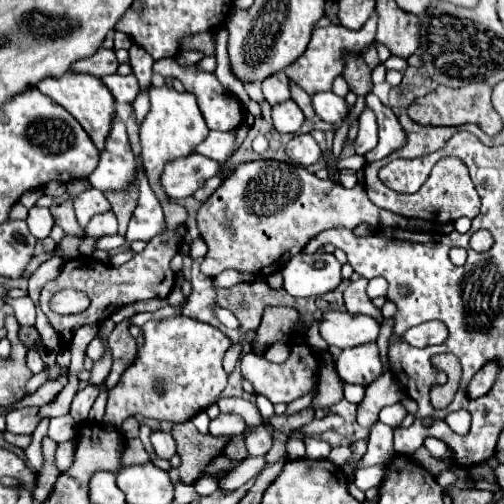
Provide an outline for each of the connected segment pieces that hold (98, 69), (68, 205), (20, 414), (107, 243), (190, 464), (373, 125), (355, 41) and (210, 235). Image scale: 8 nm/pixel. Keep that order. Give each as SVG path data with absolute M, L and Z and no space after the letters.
M99 48L93 56L85 58L85 60L77 60L71 66L73 74L93 74L97 78L103 78L107 74L113 74L117 70L117 58L113 50L107 48Z
M71 200L55 204L49 210L51 210L53 218L55 218L55 224L59 224L65 232L69 232L69 234L83 234L83 230L77 226L75 212L73 212L73 202Z
M17 408L11 410L5 418L7 418L7 432L11 434L33 434L35 426L39 424L37 408Z
M107 236L107 238L99 238L95 244L95 250L115 250L119 246L125 244L123 236Z
M181 422L181 424L175 424L173 426L173 438L177 440L177 454L181 456L181 466L179 466L179 476L185 484L193 484L195 480L211 474L211 476L223 476L227 472L231 472L245 456L247 456L247 450L245 450L245 444L243 444L243 436L237 434L237 436L221 436L221 438L215 438L215 436L203 436L195 426L193 422Z
M365 108L361 112L361 118L359 118L361 126L359 126L359 134L353 142L357 154L365 154L369 150L373 150L377 146L377 118L375 118L375 112L371 112L371 108Z
M371 16L359 30L349 30L343 26L327 26L327 28L315 28L311 42L307 50L285 68L285 74L289 80L293 80L299 88L303 88L309 96L315 96L319 92L329 92L333 88L333 80L341 76L345 68L345 54L361 54L369 44L375 42L375 28L377 28L378 16Z
M257 160L257 162L245 162L235 168L233 174L229 174L223 184L203 202L199 214L199 232L203 240L207 242L207 254L201 262L201 272L209 278L215 278L217 274L225 270L237 270L245 274L253 274L255 278L269 276L273 272L279 272L287 258L299 254L305 244L315 238L319 232L329 228L355 228L357 224L371 224L375 230L381 228L403 228L403 230L429 230L431 222L423 218L405 218L399 214L393 214L389 210L383 210L375 206L367 194L363 184L357 184L355 188L343 188L341 184L333 180L319 180L315 174L307 172L305 168L275 160Z

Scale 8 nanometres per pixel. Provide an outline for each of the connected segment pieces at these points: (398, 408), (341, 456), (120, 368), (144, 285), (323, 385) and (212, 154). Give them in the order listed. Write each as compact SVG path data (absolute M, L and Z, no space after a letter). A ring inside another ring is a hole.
M401 402L391 404L391 406L385 406L385 408L379 412L379 420L381 420L383 424L391 426L391 428L399 428L405 416L407 416L407 410L405 410L405 406L403 406Z
M339 446L339 448L333 448L333 450L331 450L329 460L331 460L333 464L337 464L337 466L343 466L351 456L353 456L353 452L351 452L349 446Z
M129 318L119 322L109 336L109 346L111 346L111 354L113 354L113 368L105 380L107 388L113 388L119 382L121 374L137 358L137 346L135 346L135 338L131 338L131 334L129 334L129 324L131 324Z
M179 226L175 230L157 234L153 240L147 242L147 248L143 252L135 254L129 262L125 262L119 268L113 268L105 262L99 262L99 260L93 260L87 256L77 256L73 260L67 260L61 274L55 280L47 282L41 292L41 308L47 314L53 328L59 332L63 346L73 338L77 328L81 328L83 324L89 324L93 320L107 320L109 316L113 316L113 312L117 308L121 308L125 304L133 304L139 300L151 300L151 298L167 298L167 294L171 292L171 288L175 284L175 274L169 268L169 262L175 254L179 254L179 240L185 236L185 232L187 232L185 226ZM63 288L77 288L77 290L85 292L91 300L89 308L83 314L55 314L49 306L49 302L51 302L53 294Z
M327 354L327 356L323 358L323 364L321 364L317 394L313 396L311 408L313 408L313 410L317 410L317 408L331 408L331 406L337 404L341 398L343 398L341 380L337 372L335 372L335 366L333 366L331 356Z
M213 130L205 142L201 142L197 146L197 152L211 158L211 160L217 160L217 162L227 162L229 156L233 154L235 150L235 136L237 136L237 130L227 130L227 132L217 132Z

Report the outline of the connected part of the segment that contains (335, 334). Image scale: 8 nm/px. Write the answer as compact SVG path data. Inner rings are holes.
M327 312L321 320L321 336L329 346L353 348L369 342L377 342L381 326L363 314Z

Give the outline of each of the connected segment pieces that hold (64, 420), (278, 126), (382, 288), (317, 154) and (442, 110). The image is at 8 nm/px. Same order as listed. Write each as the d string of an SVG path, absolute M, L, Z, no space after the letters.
M69 414L59 416L59 418L51 418L47 436L53 438L55 442L67 442L67 440L73 440L73 438L77 436L77 424L71 420Z
M285 100L277 106L273 106L273 126L279 132L299 132L299 128L305 122L305 116L301 108L293 100Z
M371 278L371 280L369 280L369 286L367 286L367 294L369 294L371 298L385 296L385 294L387 294L387 280L385 280L385 278Z
M297 134L289 144L287 144L287 154L295 164L301 166L311 166L321 158L321 146L311 134Z
M469 84L461 88L445 88L437 86L431 94L417 98L409 108L407 114L415 122L423 122L429 126L461 126L467 122L477 124L487 136L495 136L503 130L501 116L495 112L491 104L491 88L487 84Z

